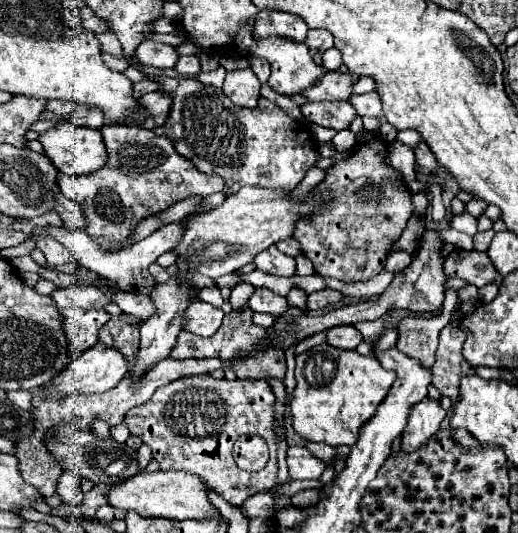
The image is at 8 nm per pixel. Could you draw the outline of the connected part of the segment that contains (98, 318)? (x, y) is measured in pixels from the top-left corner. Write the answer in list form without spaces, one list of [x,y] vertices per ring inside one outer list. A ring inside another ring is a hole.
[[[59,309],[63,315],[63,325],[65,333],[69,337],[69,359],[75,359],[75,355],[83,353],[85,349],[93,347],[97,343],[97,333],[103,327],[103,323],[109,321],[109,313],[105,311],[95,311],[95,309]]]

